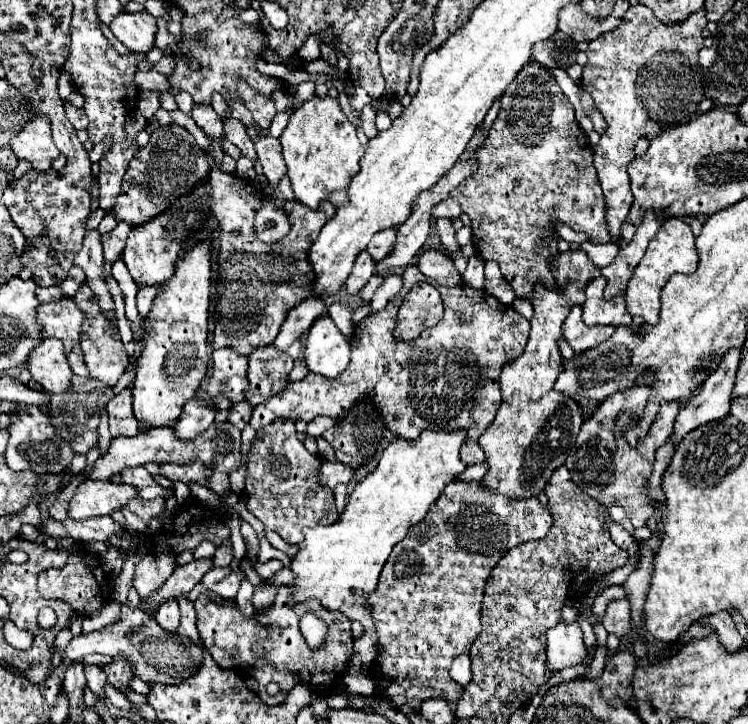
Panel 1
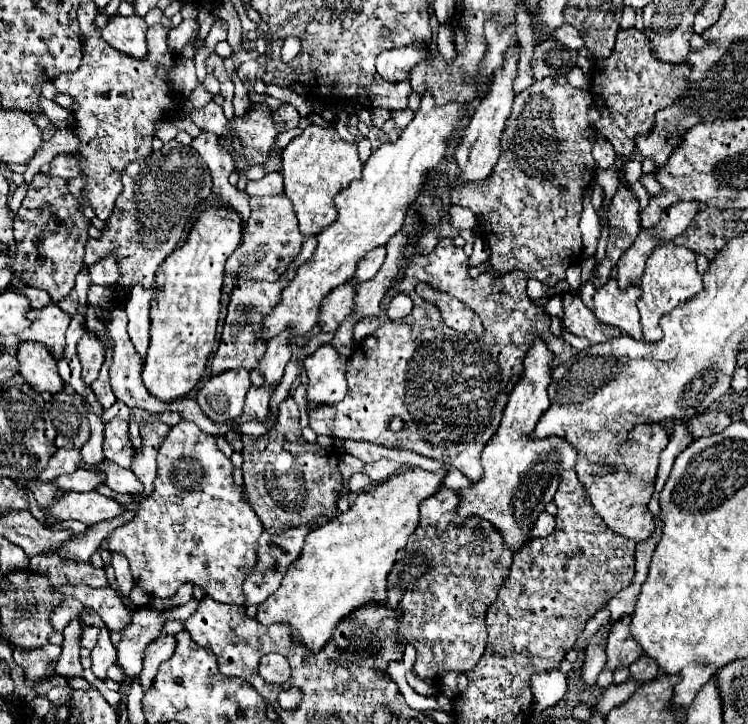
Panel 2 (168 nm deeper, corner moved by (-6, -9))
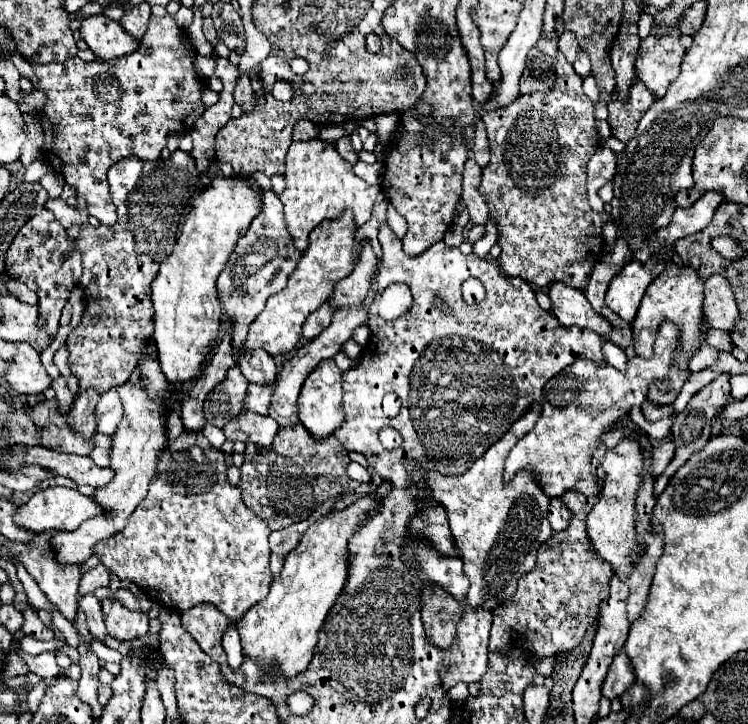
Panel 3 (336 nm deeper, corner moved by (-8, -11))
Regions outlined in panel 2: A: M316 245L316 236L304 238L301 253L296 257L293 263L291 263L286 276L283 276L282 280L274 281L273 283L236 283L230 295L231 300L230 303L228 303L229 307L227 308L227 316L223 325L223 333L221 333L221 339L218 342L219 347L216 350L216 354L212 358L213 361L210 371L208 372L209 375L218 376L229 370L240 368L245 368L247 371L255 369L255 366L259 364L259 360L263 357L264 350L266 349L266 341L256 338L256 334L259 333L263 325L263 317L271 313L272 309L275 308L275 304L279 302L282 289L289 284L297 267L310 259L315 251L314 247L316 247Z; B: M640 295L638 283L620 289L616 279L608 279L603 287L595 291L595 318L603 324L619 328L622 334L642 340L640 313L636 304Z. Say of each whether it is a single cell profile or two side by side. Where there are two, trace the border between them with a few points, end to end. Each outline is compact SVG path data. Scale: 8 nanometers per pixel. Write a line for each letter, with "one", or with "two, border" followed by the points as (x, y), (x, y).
A: one
B: one

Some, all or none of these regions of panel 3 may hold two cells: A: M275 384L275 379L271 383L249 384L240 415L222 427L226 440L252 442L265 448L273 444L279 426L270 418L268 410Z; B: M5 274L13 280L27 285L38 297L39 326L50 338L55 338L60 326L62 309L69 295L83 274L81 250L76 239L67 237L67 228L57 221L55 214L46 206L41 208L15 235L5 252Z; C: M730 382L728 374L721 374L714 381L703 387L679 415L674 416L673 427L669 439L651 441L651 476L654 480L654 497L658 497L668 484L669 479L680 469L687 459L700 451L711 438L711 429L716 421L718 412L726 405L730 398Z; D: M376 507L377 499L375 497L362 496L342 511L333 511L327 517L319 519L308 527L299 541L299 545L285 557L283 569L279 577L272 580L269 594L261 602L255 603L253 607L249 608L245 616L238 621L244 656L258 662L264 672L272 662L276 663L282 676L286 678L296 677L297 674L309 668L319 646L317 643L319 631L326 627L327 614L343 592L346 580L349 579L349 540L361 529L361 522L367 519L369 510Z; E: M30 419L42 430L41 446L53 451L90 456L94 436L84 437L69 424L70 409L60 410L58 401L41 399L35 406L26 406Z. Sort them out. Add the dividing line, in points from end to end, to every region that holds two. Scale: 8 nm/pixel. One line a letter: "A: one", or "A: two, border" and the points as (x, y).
A: two, border (242, 410), (248, 409), (255, 413), (268, 414)
B: one
C: two, border (669, 438), (675, 448), (674, 455), (668, 462), (668, 465), (654, 480)
D: one
E: one

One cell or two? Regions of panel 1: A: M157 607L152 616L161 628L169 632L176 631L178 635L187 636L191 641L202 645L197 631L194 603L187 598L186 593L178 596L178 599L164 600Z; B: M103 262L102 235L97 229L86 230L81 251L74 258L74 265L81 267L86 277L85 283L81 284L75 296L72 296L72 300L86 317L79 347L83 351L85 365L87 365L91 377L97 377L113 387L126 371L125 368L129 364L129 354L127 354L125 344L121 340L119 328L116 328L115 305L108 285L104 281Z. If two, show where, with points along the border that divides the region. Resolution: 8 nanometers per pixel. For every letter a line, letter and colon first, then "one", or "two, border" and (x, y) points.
A: two, border (178, 599), (179, 623), (176, 630)
B: two, border (86, 282), (97, 297), (100, 310), (109, 320), (115, 323)

